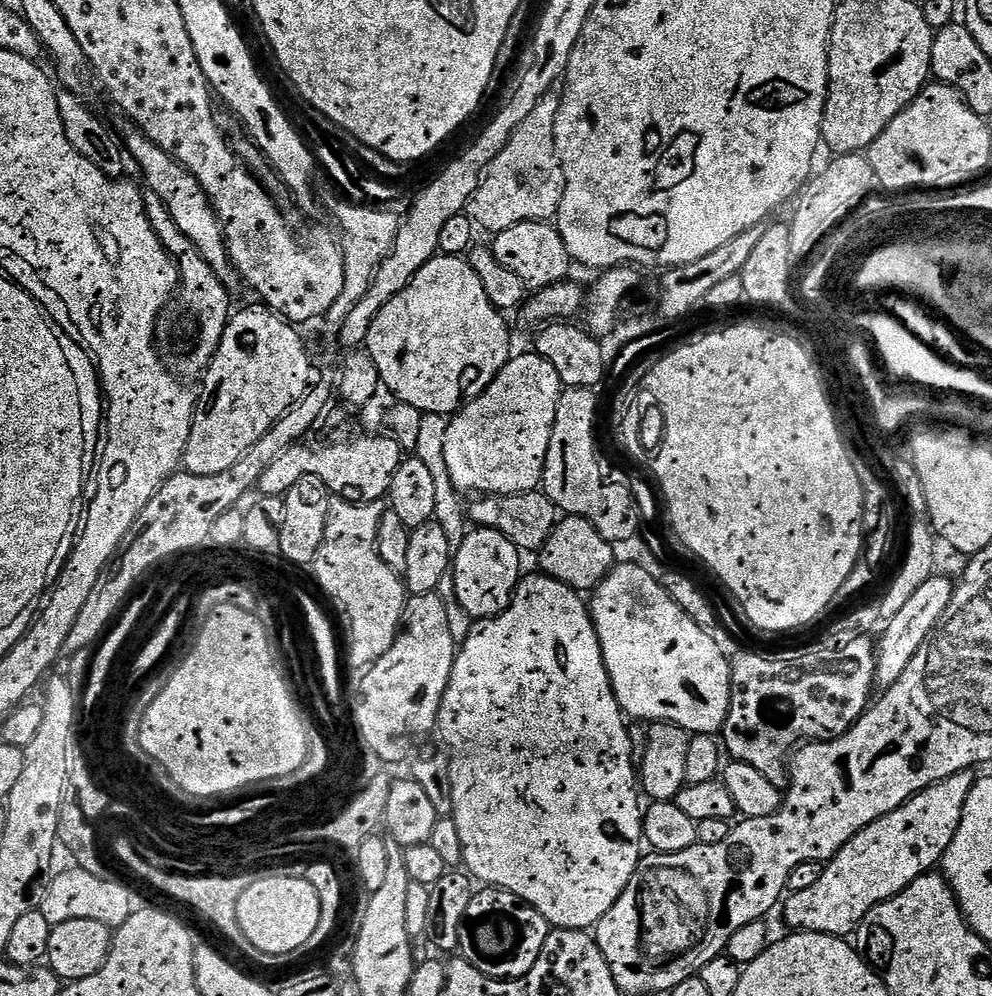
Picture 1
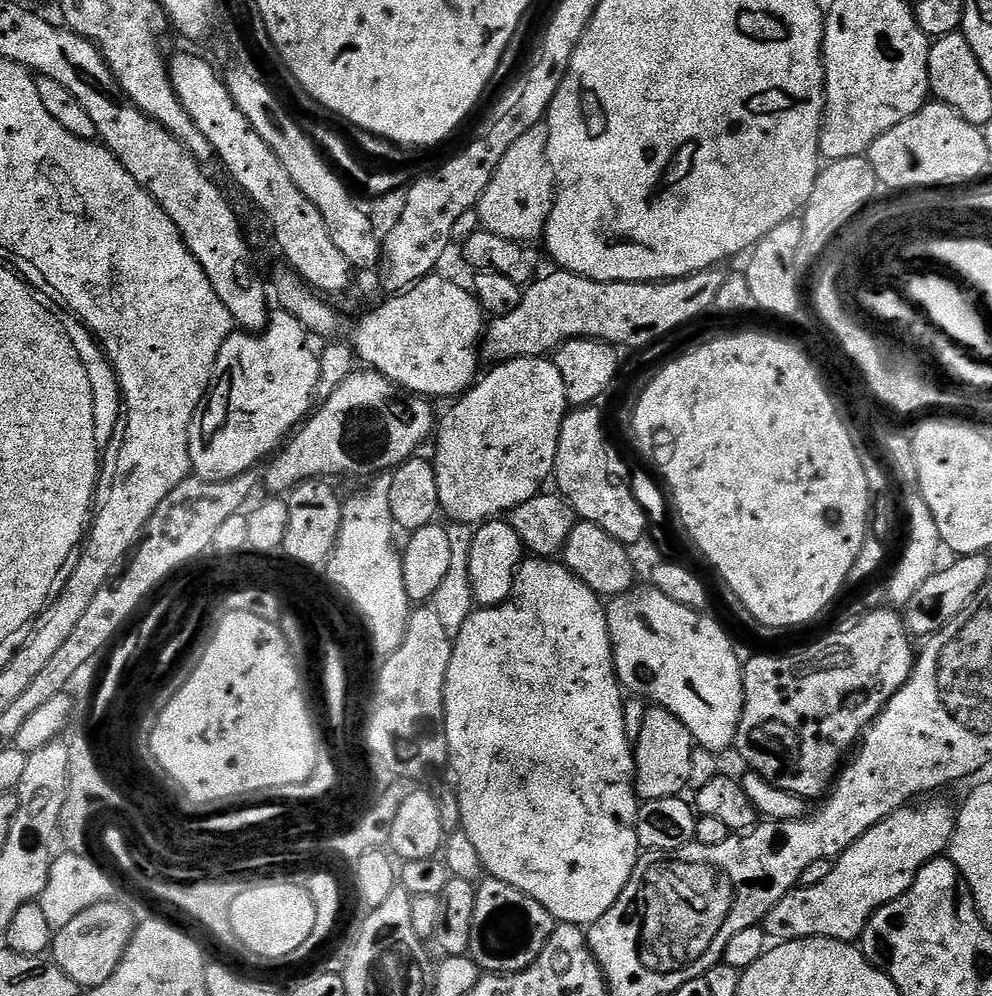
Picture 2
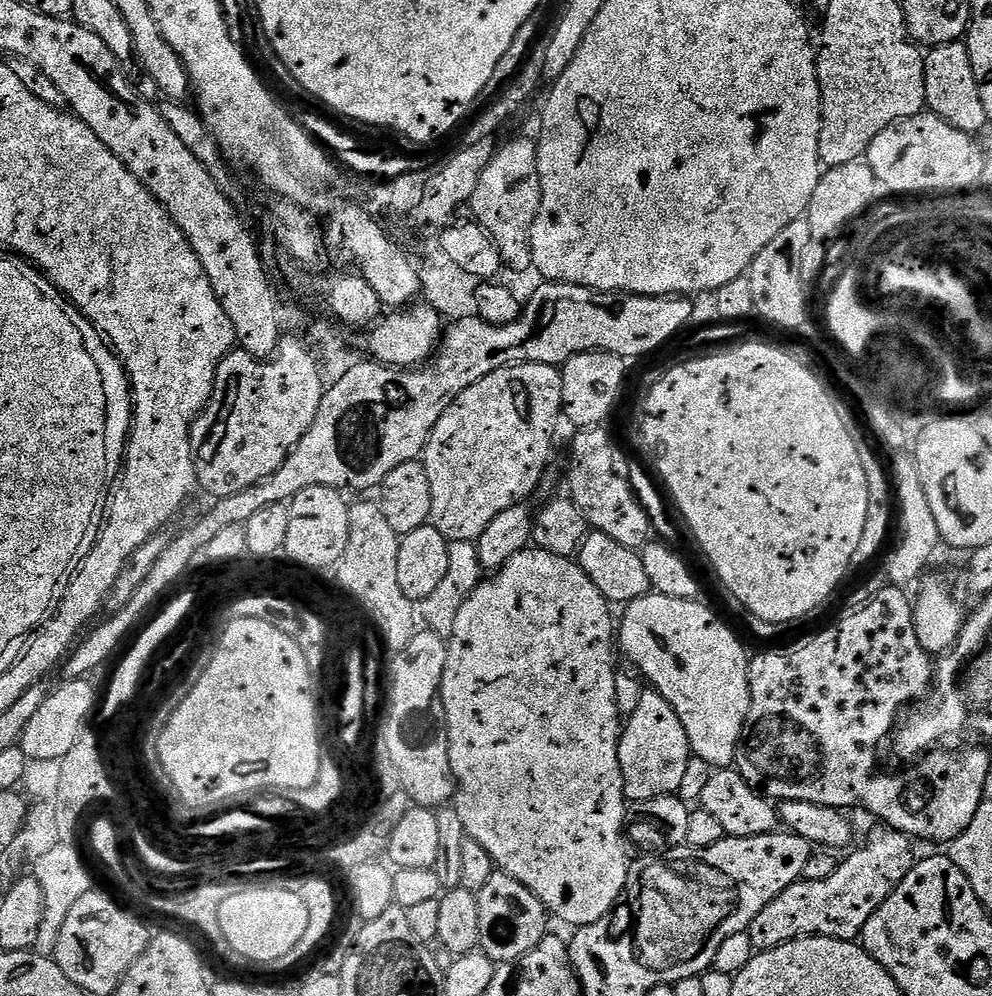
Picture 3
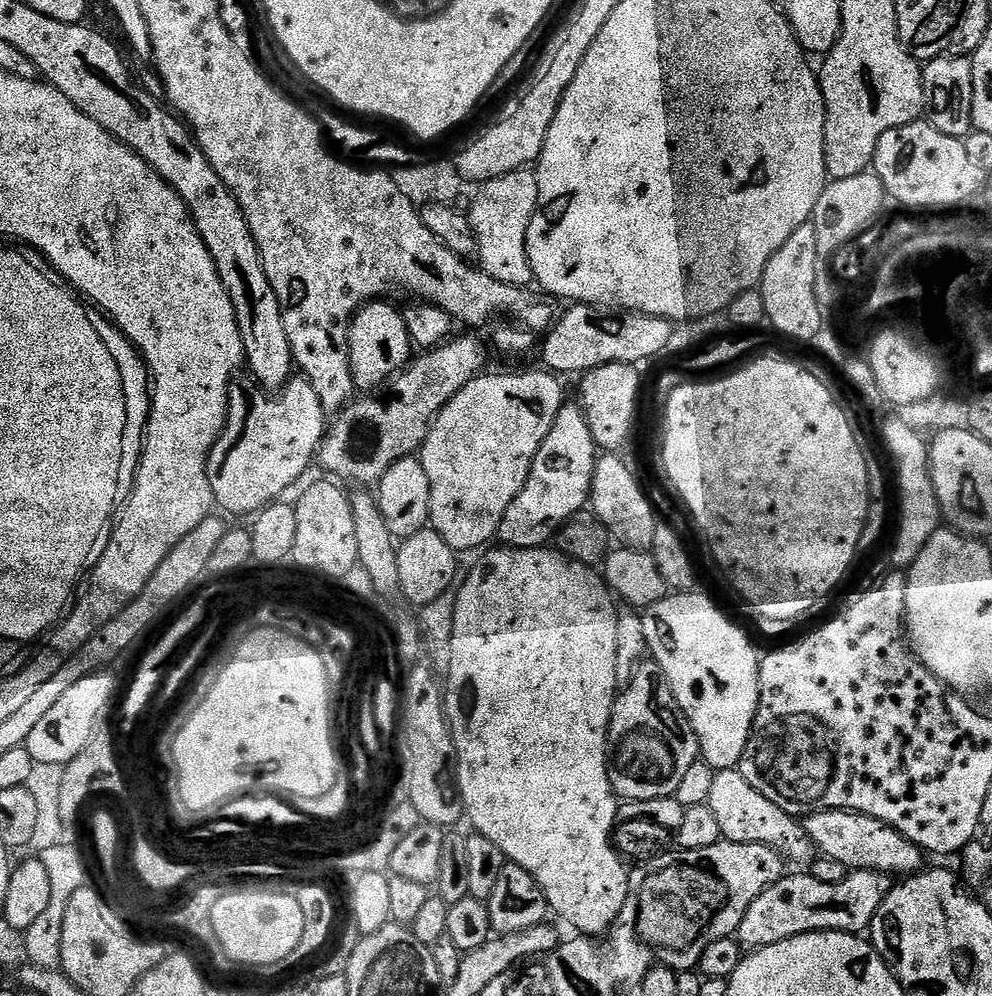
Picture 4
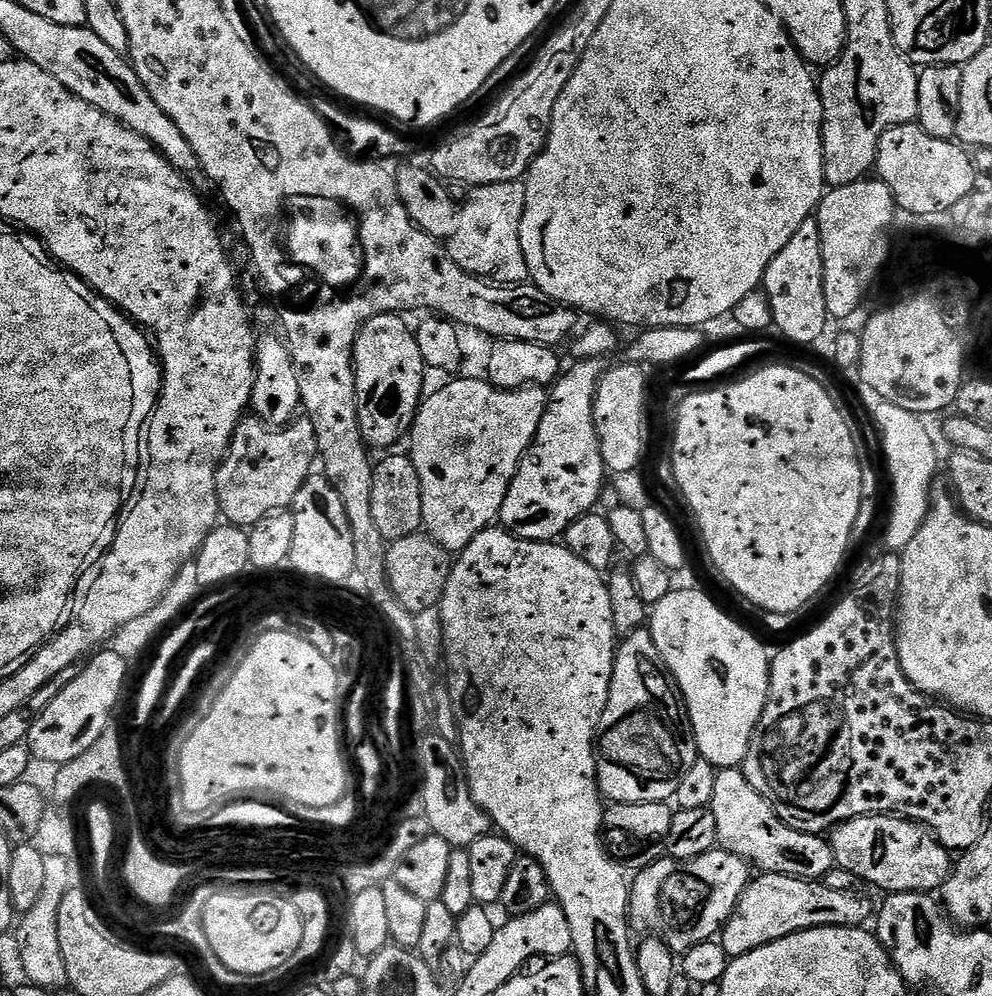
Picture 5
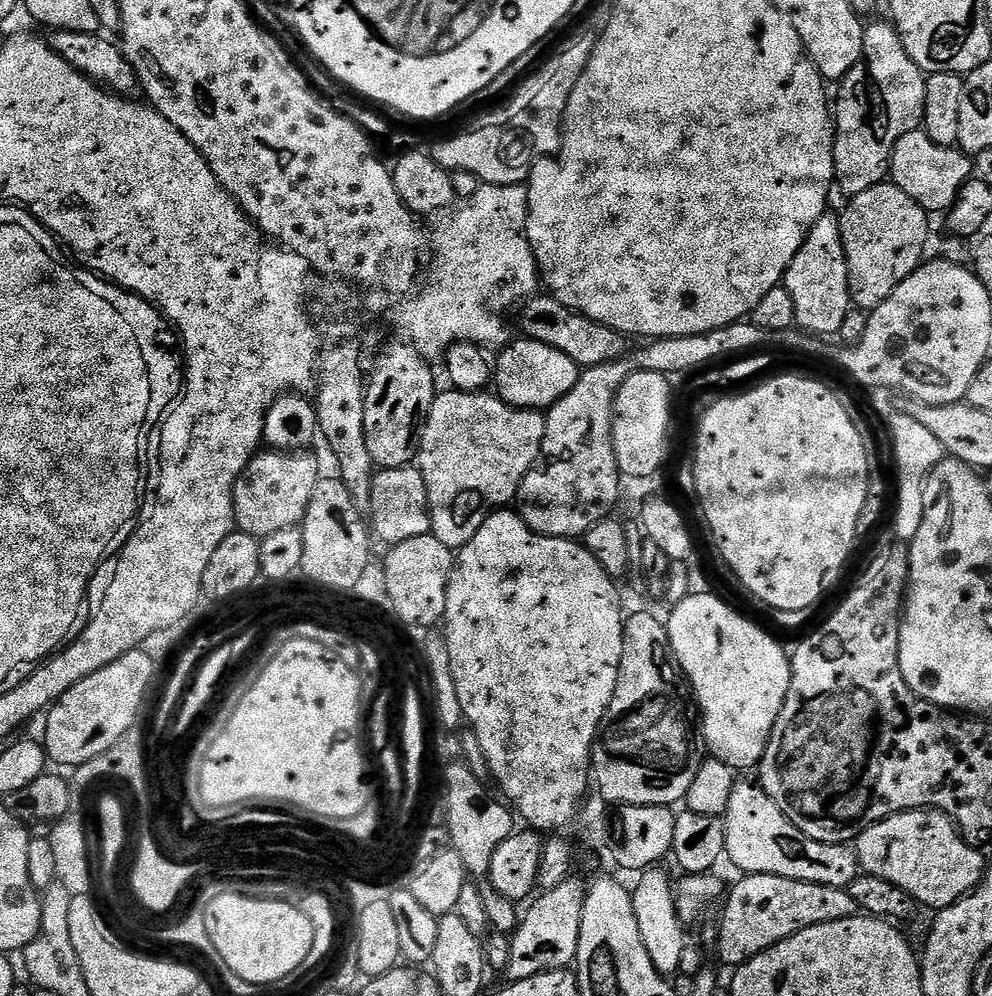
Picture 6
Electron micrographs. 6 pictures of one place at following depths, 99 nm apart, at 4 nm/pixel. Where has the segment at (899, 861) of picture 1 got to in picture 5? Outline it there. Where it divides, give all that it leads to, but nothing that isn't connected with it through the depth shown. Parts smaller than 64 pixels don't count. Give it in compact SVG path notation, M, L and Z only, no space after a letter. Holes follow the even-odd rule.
M766 872L749 879L746 890L738 898L738 906L734 906L734 914L725 922L718 937L718 943L730 958L750 954L750 950L758 950L758 946L766 946L770 942L778 942L778 938L786 938L795 932L811 928L858 928L867 925L874 916L874 904L863 900L856 892L830 890L819 880L803 880L786 874Z

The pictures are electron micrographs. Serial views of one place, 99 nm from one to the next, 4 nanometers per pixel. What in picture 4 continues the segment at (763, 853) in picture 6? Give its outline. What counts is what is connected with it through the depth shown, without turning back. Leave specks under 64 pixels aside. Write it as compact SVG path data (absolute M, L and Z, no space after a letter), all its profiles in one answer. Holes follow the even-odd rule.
M717 771L714 787L710 789L708 805L718 818L723 839L730 840L733 844L761 844L773 848L789 861L808 862L813 859L814 845L806 834L803 823L797 817L786 814L782 806L774 806L774 802L766 798L766 794L758 794L758 790L754 790L754 786L746 782L740 771Z

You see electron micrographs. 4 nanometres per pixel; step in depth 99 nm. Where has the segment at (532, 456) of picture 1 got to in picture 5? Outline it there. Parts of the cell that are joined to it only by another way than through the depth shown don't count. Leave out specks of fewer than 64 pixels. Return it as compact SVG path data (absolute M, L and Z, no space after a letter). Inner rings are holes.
M452 378L445 388L425 395L412 423L410 455L422 486L422 528L450 554L463 552L480 532L497 523L510 482L532 447L538 426L548 408L549 393L543 387L496 388L487 380Z

